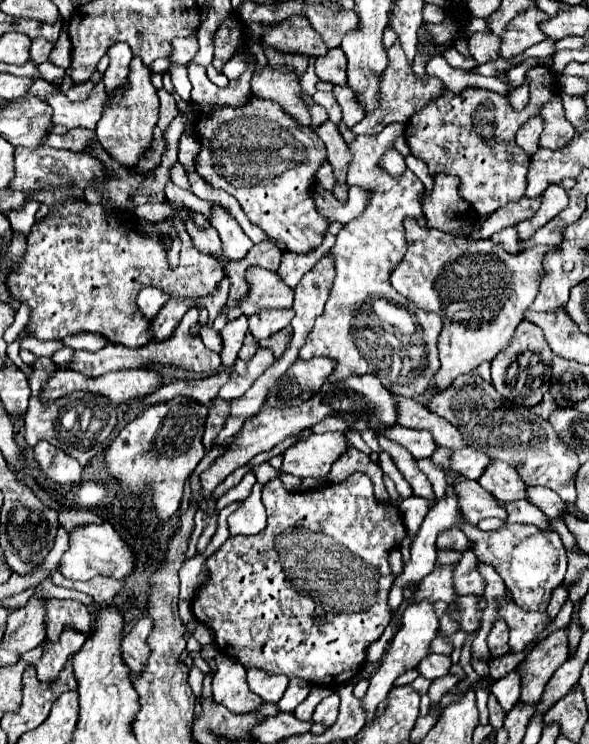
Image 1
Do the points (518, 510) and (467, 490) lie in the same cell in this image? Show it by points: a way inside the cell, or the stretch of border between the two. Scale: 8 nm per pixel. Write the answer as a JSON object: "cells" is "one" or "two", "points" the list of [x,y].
{"cells":"two","points":[[501,502],[508,511],[508,519],[506,522]]}

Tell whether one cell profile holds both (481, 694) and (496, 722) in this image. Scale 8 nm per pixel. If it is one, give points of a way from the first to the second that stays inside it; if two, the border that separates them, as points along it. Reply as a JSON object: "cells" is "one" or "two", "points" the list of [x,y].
{"cells":"two","points":[[489,723],[489,709],[487,704],[489,694],[491,693]]}

